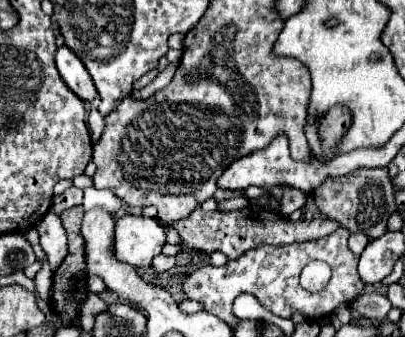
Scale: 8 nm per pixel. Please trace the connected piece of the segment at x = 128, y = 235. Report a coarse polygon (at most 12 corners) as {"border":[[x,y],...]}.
{"border":[[155,218],[115,222],[115,258],[151,268],[165,244]]}

